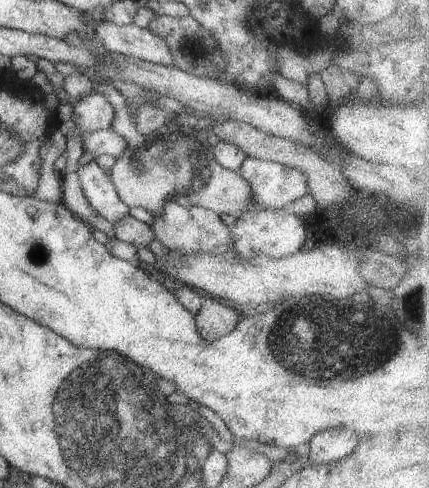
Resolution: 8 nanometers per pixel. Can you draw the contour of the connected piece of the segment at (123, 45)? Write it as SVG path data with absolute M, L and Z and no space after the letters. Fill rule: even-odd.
M100 21L94 35L106 51L159 65L171 64L172 53L167 44L148 29L141 29L134 23L118 26L110 21Z

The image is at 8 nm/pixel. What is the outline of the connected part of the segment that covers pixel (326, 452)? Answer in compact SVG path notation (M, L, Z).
M336 427L317 432L305 445L310 463L338 462L352 454L358 438L352 430Z

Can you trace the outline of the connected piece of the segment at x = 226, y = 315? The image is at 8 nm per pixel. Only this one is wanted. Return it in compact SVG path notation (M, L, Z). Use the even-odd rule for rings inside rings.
M204 296L195 323L202 338L212 342L232 332L240 322L236 307L224 300Z

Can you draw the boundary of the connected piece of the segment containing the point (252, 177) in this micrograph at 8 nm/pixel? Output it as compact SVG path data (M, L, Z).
M247 156L239 173L251 186L253 204L264 209L282 209L310 191L307 176L300 169L276 161Z

